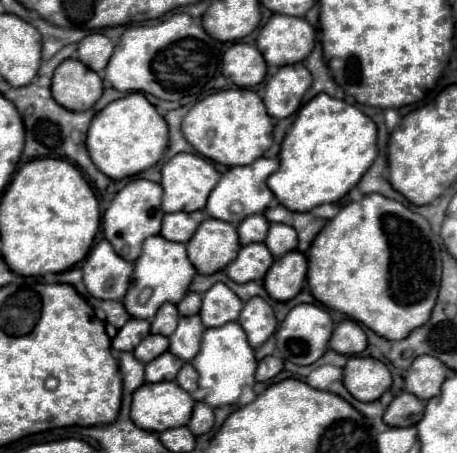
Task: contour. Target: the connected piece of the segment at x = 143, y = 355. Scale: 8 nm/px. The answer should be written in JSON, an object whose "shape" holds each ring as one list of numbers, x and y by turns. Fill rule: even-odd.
{"shape":[[150,334,146,336,136,348,134,348,134,356,140,360,140,362,150,362,154,360,156,356,164,354,168,350,168,338,166,336,160,336,160,334]]}

